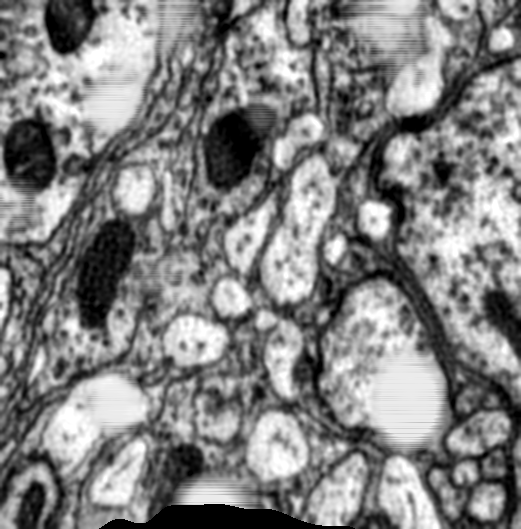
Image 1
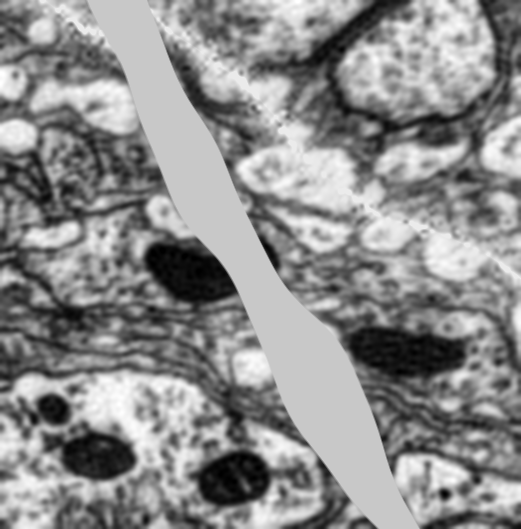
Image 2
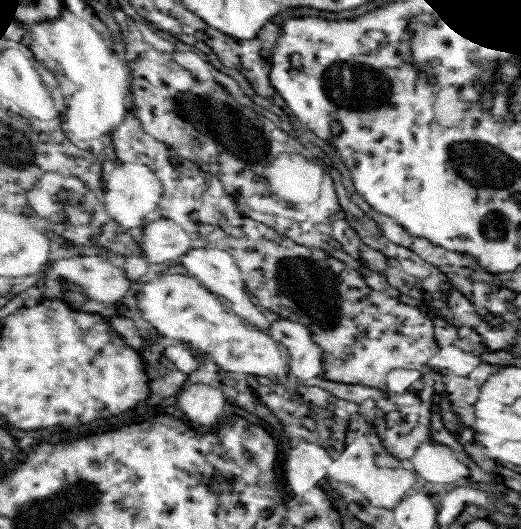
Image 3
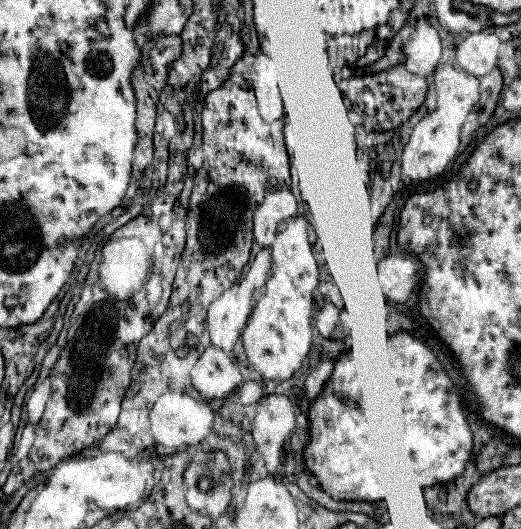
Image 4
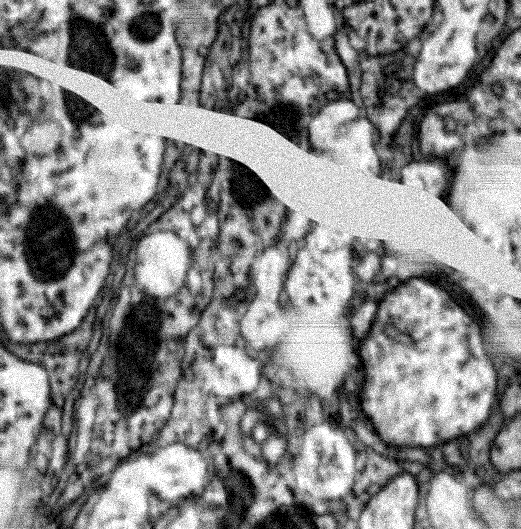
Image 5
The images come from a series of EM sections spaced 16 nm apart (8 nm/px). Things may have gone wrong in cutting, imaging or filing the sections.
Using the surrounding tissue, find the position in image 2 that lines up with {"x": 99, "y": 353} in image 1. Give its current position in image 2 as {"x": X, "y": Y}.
{"x": 491, "y": 340}

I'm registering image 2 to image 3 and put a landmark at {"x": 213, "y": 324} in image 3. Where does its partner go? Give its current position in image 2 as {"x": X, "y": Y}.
{"x": 300, "y": 183}

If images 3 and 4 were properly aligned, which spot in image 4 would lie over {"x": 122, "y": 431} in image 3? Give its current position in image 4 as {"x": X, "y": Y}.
{"x": 449, "y": 344}

